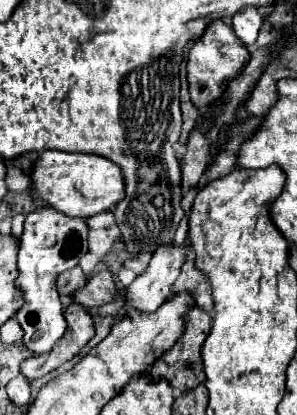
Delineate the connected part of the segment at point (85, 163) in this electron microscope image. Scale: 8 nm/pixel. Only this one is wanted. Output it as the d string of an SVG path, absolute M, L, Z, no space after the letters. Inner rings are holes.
M42 151L32 169L36 195L54 209L70 217L92 217L116 207L126 195L126 183L120 165L110 163L102 155Z

